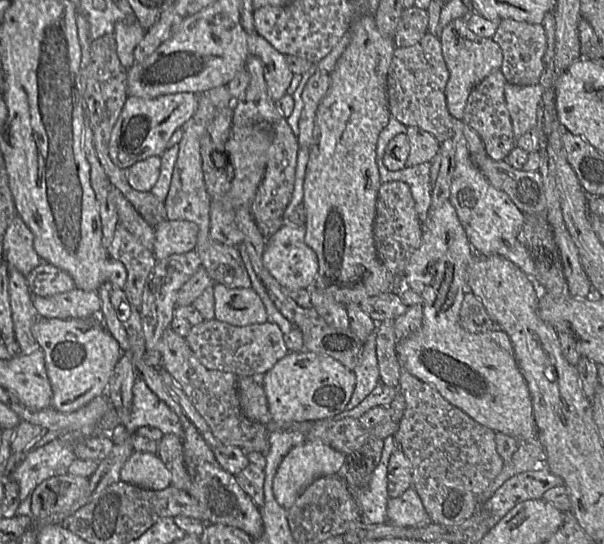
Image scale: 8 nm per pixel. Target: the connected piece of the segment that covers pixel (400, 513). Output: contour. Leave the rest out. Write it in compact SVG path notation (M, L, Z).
M410 488L387 503L388 522L401 527L423 527L431 523L417 492Z

